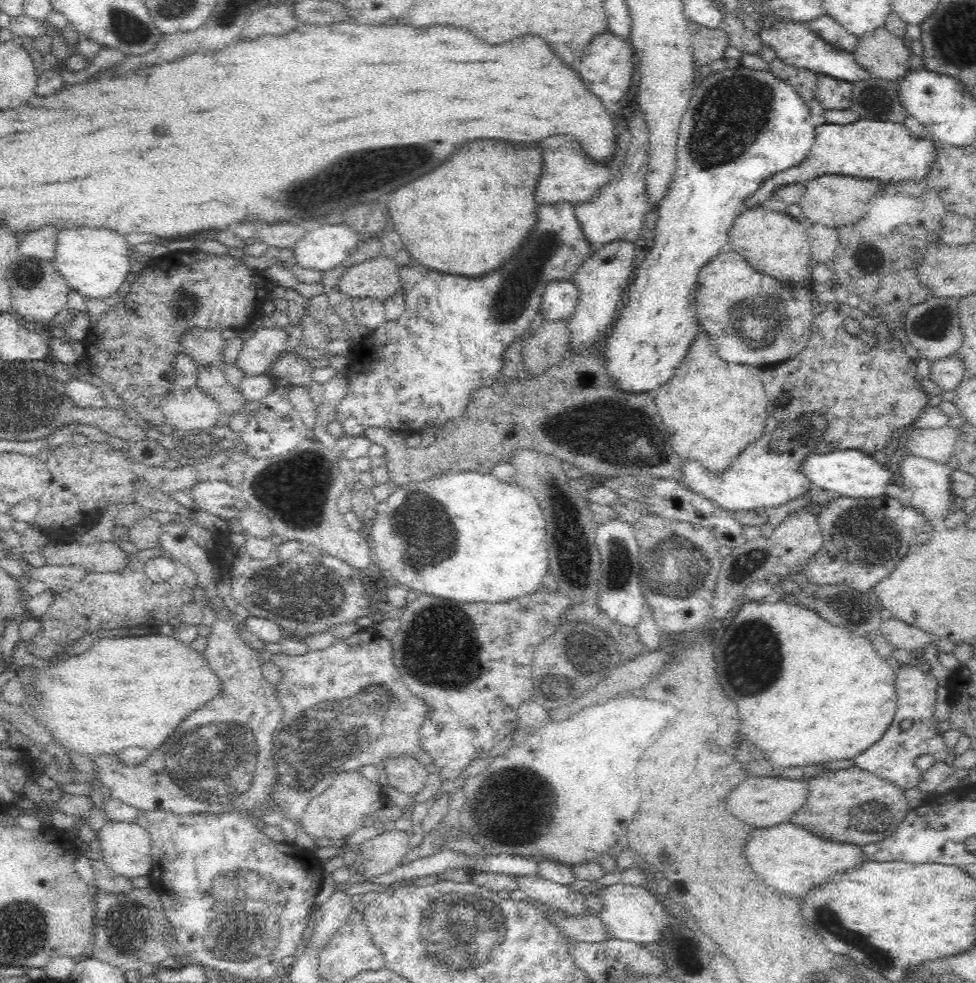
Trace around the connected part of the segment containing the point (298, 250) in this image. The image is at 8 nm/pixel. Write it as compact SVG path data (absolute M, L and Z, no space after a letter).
M344 224L309 226L306 236L293 246L293 261L300 267L330 272L357 251L360 235Z

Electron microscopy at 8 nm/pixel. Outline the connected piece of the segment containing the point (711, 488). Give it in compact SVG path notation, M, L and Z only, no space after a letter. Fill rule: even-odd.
M804 414L800 420L780 422L774 432L763 434L734 458L722 474L708 472L697 460L682 461L681 482L693 492L734 514L738 510L778 508L810 490L810 479L802 471L802 462L818 446L818 438L826 436L828 422L820 414Z

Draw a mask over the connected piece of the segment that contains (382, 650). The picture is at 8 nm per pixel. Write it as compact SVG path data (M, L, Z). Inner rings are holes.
M362 628L348 638L336 639L333 644L322 650L310 650L303 655L276 653L270 659L282 672L275 686L283 717L272 740L278 778L272 788L272 800L281 812L296 824L296 841L300 849L315 850L314 837L302 827L306 806L332 786L338 774L358 771L362 766L373 764L381 769L388 758L411 756L426 766L431 763L430 755L418 742L418 728L424 722L426 706L410 692L396 665L393 663L391 641L382 638L372 628ZM398 706L402 718L390 718L390 710Z

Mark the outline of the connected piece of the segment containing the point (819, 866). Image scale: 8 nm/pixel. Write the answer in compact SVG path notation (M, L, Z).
M790 822L774 828L766 828L766 830L756 828L752 832L752 838L746 844L746 858L752 870L768 886L776 888L782 894L796 896L796 899L804 898L810 890L814 890L814 886L826 884L834 874L852 870L854 866L862 866L864 862L871 860L871 857L865 856L858 846L824 842Z

